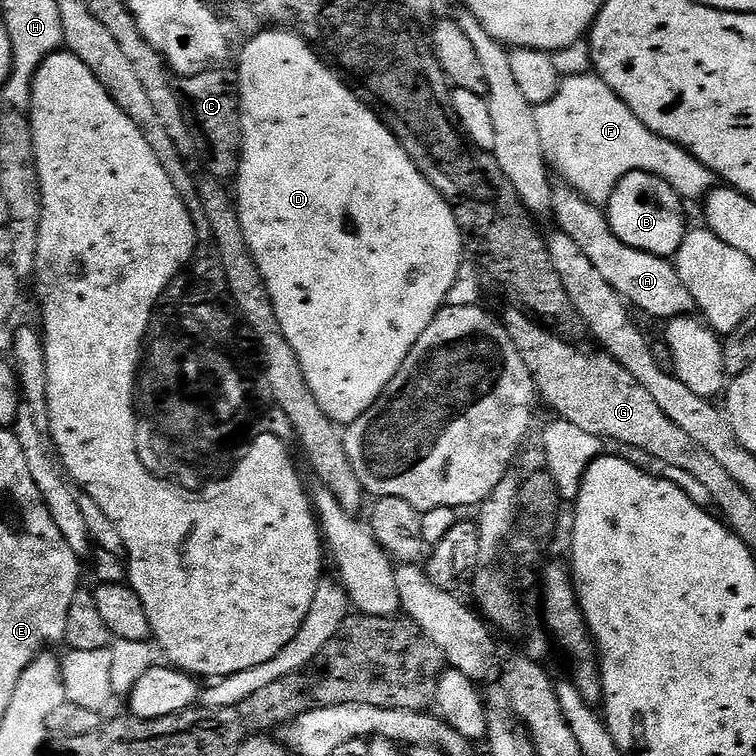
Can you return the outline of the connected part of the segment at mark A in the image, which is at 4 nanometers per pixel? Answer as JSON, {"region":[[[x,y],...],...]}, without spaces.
{"region":[[[563,182],[553,187],[551,215],[556,216],[555,227],[570,236],[571,241],[585,252],[586,258],[590,258],[590,262],[600,271],[602,278],[606,278],[606,282],[610,282],[616,293],[637,313],[645,312],[656,320],[667,322],[693,311],[690,290],[686,290],[671,259],[626,246],[626,242],[612,233],[607,215]]]}

